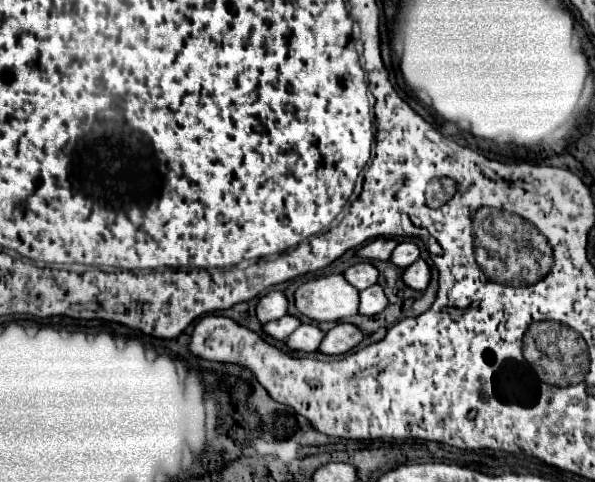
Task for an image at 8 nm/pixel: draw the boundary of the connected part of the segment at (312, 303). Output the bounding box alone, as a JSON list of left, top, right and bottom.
[295,275,359,321]

